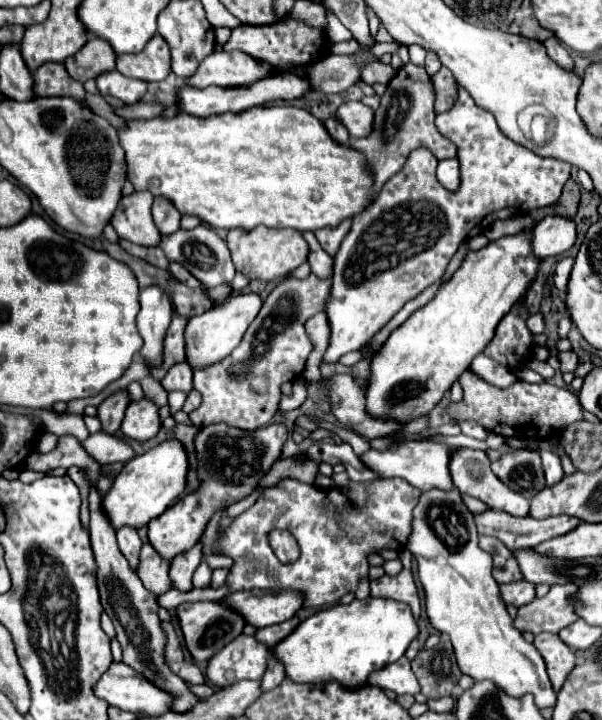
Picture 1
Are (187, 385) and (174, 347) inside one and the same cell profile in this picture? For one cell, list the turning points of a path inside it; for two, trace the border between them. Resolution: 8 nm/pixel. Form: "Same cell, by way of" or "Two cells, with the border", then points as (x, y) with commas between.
Two cells, with the border (161, 377), (164, 375), (164, 373), (167, 373), (169, 371), (169, 368), (173, 364), (178, 364), (179, 362), (186, 361)

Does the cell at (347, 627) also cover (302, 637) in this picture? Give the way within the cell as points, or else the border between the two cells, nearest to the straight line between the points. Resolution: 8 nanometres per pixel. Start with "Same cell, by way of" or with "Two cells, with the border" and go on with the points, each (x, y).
Same cell, by way of (348, 630)

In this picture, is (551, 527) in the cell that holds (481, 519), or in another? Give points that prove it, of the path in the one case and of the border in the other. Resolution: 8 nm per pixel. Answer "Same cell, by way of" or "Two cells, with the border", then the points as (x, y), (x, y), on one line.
Same cell, by way of (516, 528)

